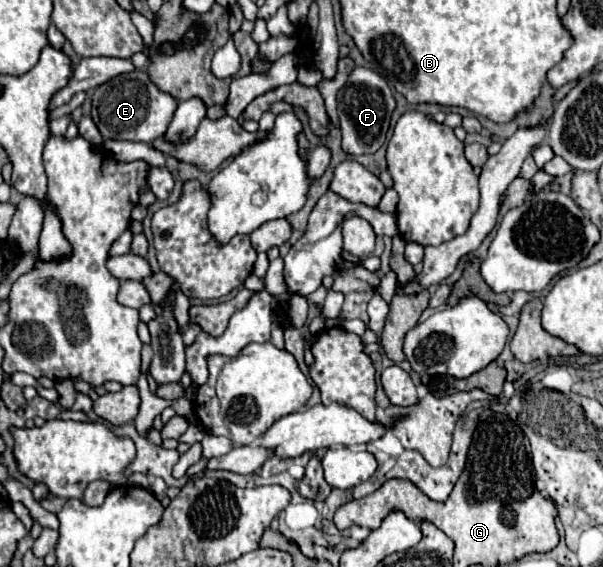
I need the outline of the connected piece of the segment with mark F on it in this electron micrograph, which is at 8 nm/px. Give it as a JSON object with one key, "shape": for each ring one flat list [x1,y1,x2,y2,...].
{"shape":[[353,67,353,71,347,77,347,83,337,93,337,115,341,121,343,151,351,155,375,153,385,143,393,109,395,109,395,99,387,81,371,69]]}

